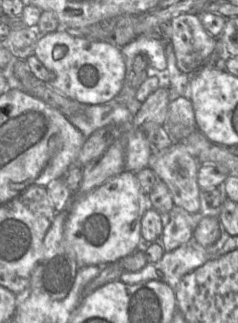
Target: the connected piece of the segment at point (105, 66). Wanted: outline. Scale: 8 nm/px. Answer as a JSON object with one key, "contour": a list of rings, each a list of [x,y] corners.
{"contour":[[[59,28],[54,32],[40,34],[34,53],[44,66],[54,73],[55,78],[50,85],[58,92],[81,104],[107,103],[114,99],[123,87],[126,74],[124,58],[120,48],[111,43],[80,37],[64,28]]]}

